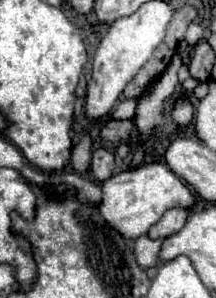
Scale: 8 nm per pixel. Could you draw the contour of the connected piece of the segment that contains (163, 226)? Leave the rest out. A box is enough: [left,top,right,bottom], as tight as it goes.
[148,206,188,240]

